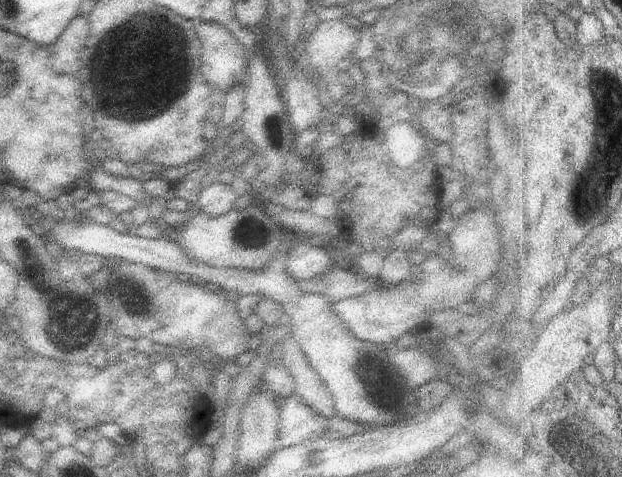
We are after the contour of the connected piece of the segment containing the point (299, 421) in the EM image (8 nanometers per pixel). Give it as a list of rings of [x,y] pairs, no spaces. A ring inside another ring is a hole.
[[[295,393],[279,400],[279,420],[277,423],[278,446],[293,446],[304,440],[324,437],[328,420],[315,412]]]

